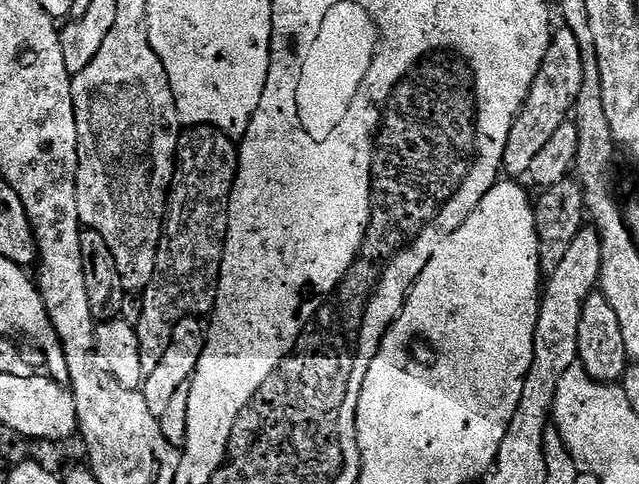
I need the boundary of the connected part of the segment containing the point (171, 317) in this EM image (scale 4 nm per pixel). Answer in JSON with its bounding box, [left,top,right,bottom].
[135,269,220,374]

